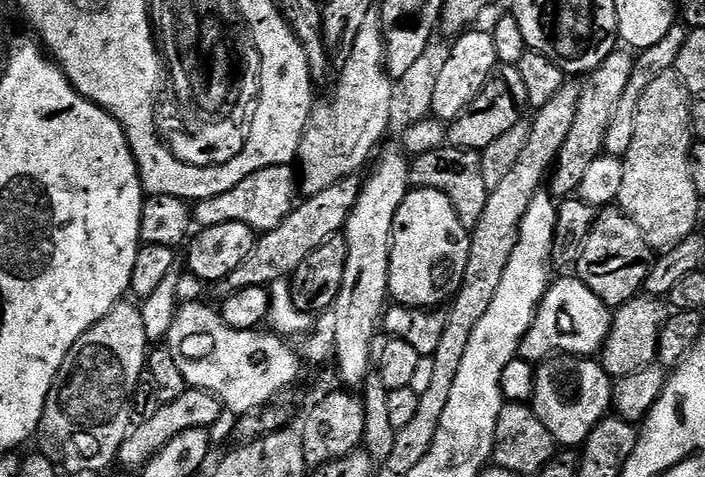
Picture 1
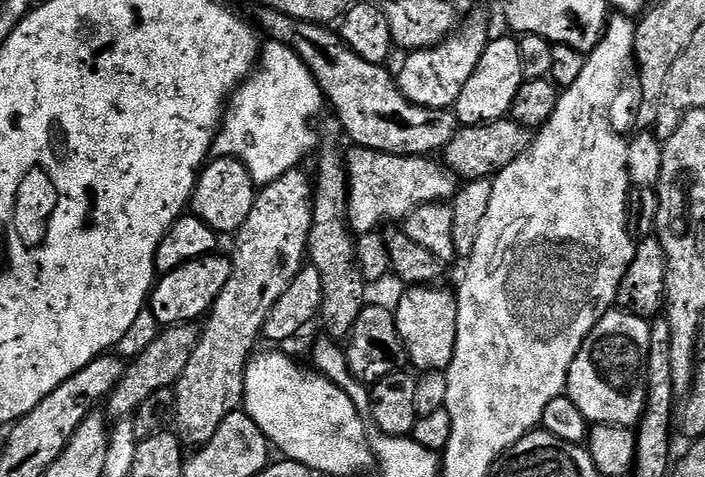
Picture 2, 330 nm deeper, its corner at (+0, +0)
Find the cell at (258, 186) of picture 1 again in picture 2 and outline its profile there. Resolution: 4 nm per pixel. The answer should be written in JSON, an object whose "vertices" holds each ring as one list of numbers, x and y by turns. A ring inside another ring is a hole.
{"vertices":[[369,148,351,149,352,153,347,153,346,169,350,187,347,189,348,198,348,219,353,233,374,232,381,226,384,219,392,220,388,222,400,222,404,217,412,213,415,208,423,204,435,204,447,201,456,195,458,191,457,177,453,176,443,163,434,161,428,156,395,156,385,152,375,152]]}

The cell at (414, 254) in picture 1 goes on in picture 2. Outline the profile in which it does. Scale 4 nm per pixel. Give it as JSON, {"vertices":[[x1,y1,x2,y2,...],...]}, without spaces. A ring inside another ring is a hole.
{"vertices":[[412,286,400,296,400,301,394,304,396,329,400,335,400,343,404,345,404,355,407,363,417,368,416,372,443,373,454,358,454,342,458,334,458,310,456,309,456,292,440,288,441,286]]}

